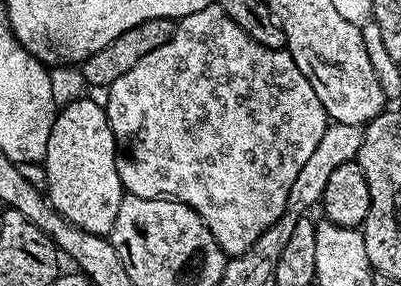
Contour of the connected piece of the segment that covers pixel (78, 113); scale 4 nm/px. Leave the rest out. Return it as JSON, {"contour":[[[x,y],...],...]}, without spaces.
{"contour":[[[74,100],[66,109],[59,111],[54,118],[54,125],[52,126],[52,134],[48,138],[48,150],[46,151],[46,159],[44,161],[44,167],[46,167],[46,188],[44,184],[44,192],[50,201],[50,205],[53,206],[62,217],[68,222],[74,224],[80,230],[86,230],[97,236],[109,237],[112,226],[116,222],[116,214],[120,211],[120,202],[124,195],[124,189],[120,182],[120,174],[118,173],[118,157],[120,153],[118,150],[118,144],[114,141],[114,135],[112,134],[112,126],[108,122],[106,117],[106,109],[101,103],[98,104],[94,100]]]}

